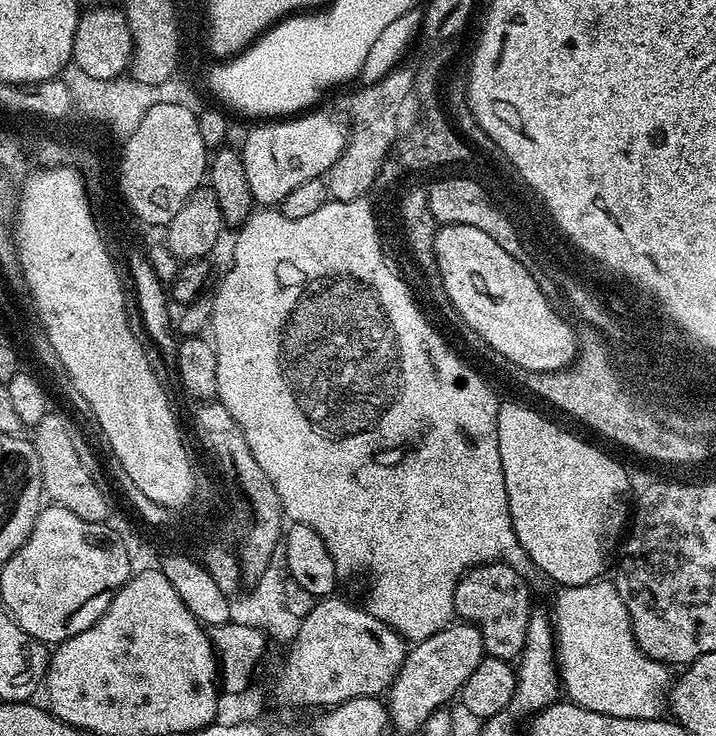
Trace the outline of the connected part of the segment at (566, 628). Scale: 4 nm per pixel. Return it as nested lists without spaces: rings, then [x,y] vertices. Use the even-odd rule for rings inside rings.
[[[601,578],[584,584],[580,588],[570,588],[567,586],[561,587],[560,592],[556,596],[556,601],[550,607],[550,615],[552,623],[556,630],[556,663],[560,670],[560,682],[562,692],[571,703],[582,706],[586,710],[594,710],[598,714],[610,714],[614,718],[642,718],[643,720],[655,720],[661,715],[660,711],[665,711],[666,708],[666,693],[670,688],[670,676],[668,680],[669,665],[652,660],[638,646],[638,642],[634,638],[634,630],[630,622],[630,614],[626,610],[626,602],[622,602],[622,594],[618,594],[615,583],[611,579]]]

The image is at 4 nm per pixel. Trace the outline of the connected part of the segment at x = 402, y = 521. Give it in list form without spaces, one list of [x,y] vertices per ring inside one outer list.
[[[364,198],[350,202],[329,199],[326,206],[307,218],[286,218],[278,210],[256,210],[239,225],[240,233],[232,248],[232,265],[212,300],[210,339],[218,358],[216,396],[234,414],[234,422],[242,426],[254,458],[258,458],[258,466],[274,482],[285,517],[322,534],[322,542],[326,542],[326,550],[330,550],[330,558],[334,558],[341,577],[360,576],[365,572],[372,579],[366,601],[368,612],[389,624],[405,641],[415,642],[430,638],[430,634],[438,634],[438,630],[453,623],[454,590],[464,573],[485,563],[486,558],[505,557],[502,555],[506,548],[517,543],[506,498],[506,478],[502,478],[502,458],[498,458],[496,404],[492,404],[488,388],[432,336],[432,328],[412,308],[404,284],[384,268],[380,248],[376,248],[382,232],[376,229],[376,216],[368,202]]]

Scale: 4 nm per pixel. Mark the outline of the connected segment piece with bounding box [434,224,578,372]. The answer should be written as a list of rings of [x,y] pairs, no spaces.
[[[458,224],[437,227],[434,254],[447,303],[465,320],[466,325],[477,331],[498,354],[504,355],[507,360],[526,370],[542,372],[565,369],[577,359],[577,329],[564,316],[565,321],[555,312],[553,301],[539,288],[538,282],[527,272],[525,266],[515,261],[506,250],[502,250],[498,242],[490,234],[486,234],[486,230]]]

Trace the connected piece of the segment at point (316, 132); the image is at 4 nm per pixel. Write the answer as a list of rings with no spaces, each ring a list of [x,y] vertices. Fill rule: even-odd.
[[[316,111],[260,122],[251,129],[240,157],[246,166],[250,194],[257,205],[279,205],[290,190],[295,190],[302,182],[321,179],[334,162],[338,162],[346,143],[345,125],[343,128],[334,117]]]

